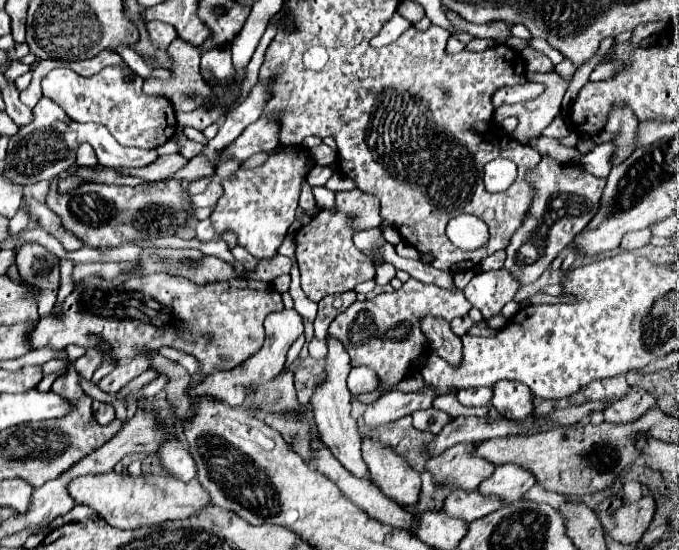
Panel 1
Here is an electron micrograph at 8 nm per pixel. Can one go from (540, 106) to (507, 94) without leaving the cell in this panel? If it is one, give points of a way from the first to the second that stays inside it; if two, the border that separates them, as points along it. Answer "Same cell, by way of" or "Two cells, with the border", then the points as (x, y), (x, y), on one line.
Two cells, with the border (494, 109), (498, 109), (504, 104), (517, 104), (541, 96), (541, 93), (544, 92), (544, 85), (541, 85), (538, 81), (528, 80)

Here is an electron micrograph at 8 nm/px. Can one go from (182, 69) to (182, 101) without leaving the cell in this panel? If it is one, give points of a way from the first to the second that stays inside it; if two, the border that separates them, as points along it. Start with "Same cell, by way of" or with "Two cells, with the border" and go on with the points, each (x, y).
Same cell, by way of (183, 87)

